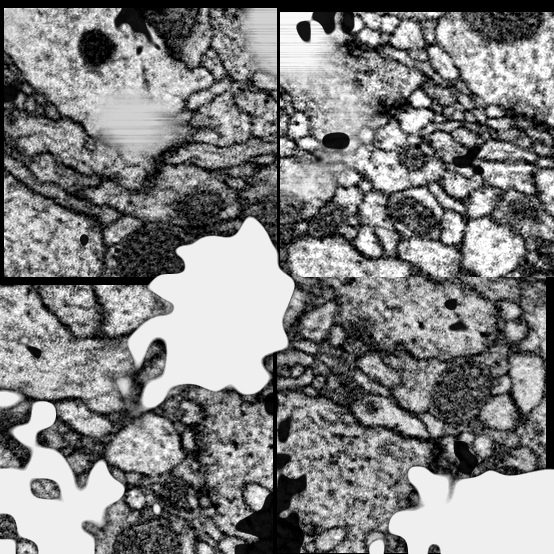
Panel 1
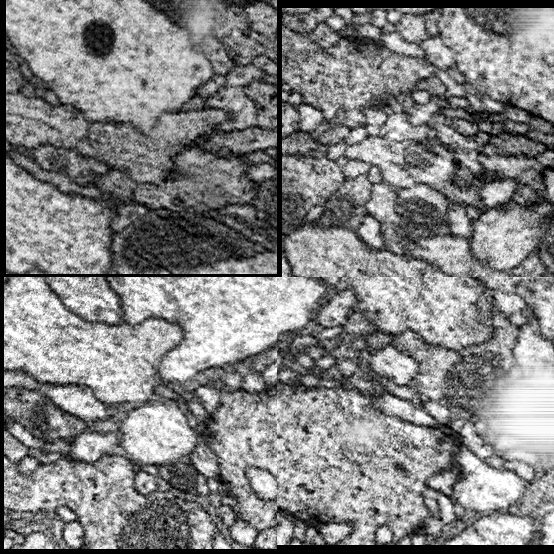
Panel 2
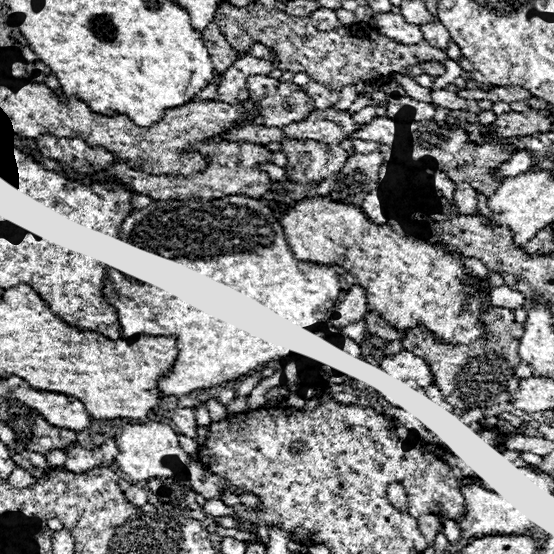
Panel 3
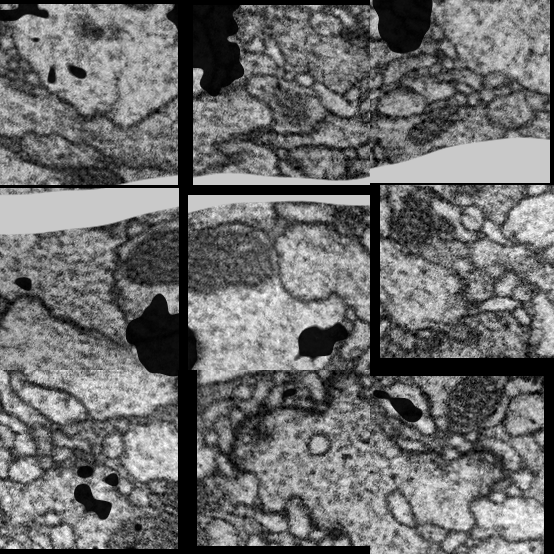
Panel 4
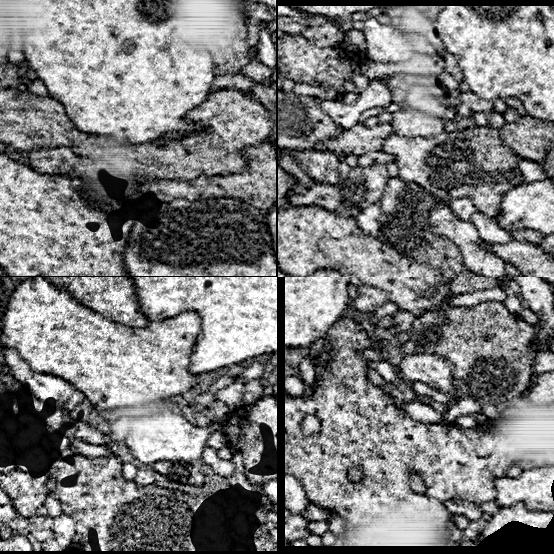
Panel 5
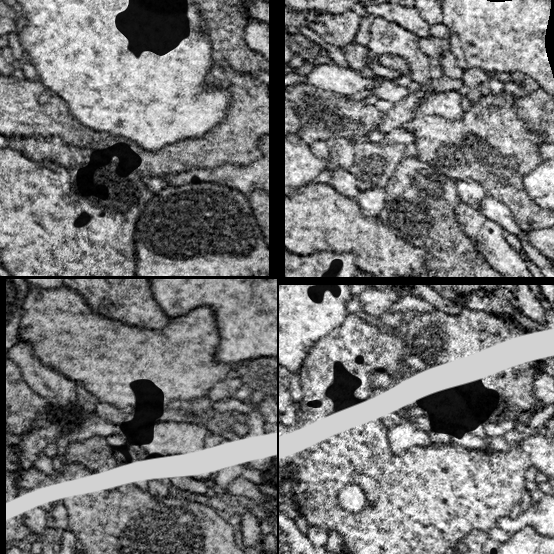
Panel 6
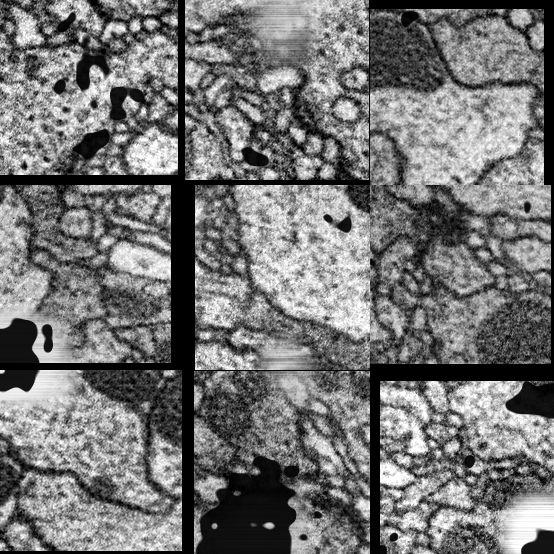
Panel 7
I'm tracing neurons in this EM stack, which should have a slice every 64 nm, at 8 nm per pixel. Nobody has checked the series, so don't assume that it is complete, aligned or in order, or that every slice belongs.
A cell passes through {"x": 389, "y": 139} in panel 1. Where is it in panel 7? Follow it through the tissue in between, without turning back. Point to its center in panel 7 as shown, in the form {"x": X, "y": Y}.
{"x": 456, "y": 495}

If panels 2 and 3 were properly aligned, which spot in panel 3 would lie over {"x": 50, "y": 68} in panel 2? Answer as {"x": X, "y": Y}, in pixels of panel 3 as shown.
{"x": 53, "y": 56}

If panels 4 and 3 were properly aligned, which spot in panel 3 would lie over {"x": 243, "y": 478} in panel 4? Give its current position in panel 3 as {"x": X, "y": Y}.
{"x": 220, "y": 477}

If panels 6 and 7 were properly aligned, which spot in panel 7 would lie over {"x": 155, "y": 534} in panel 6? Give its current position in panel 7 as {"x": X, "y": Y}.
{"x": 512, "y": 331}

